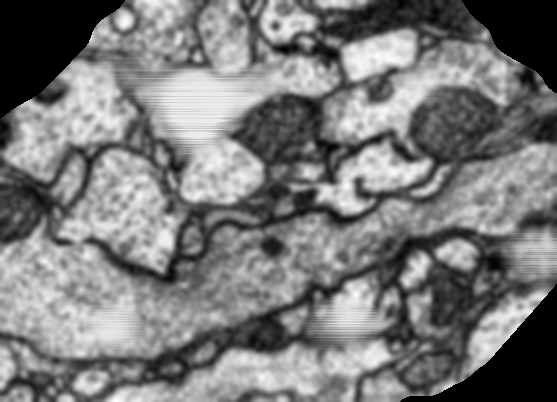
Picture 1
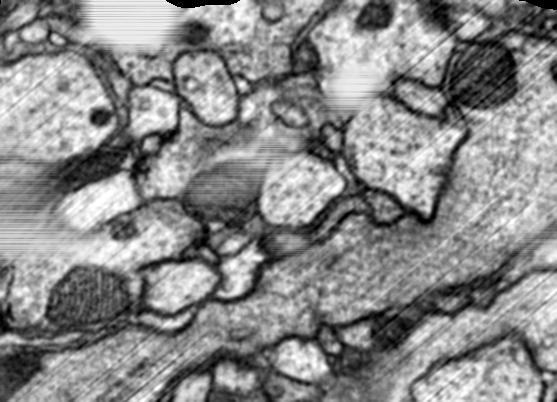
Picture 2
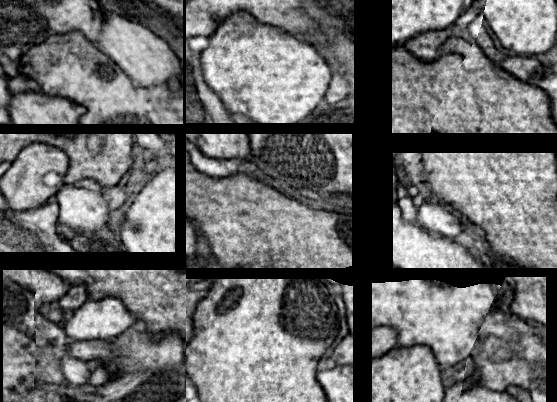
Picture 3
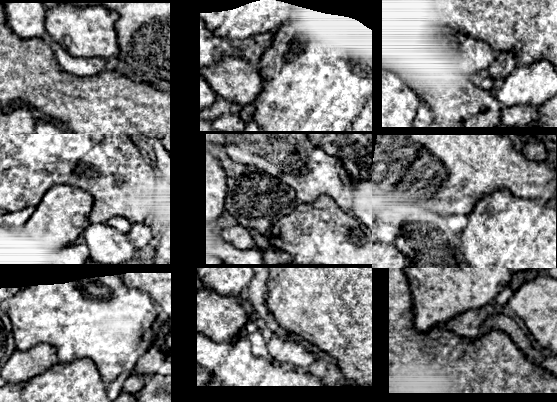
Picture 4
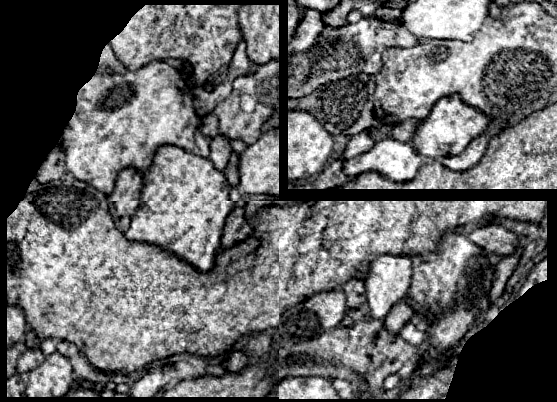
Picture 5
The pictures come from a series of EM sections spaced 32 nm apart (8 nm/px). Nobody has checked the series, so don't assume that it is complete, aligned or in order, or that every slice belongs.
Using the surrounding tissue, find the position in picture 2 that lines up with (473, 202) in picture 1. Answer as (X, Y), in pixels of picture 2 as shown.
(145, 361)

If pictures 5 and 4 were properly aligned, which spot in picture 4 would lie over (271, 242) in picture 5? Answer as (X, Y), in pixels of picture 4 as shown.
(481, 360)

